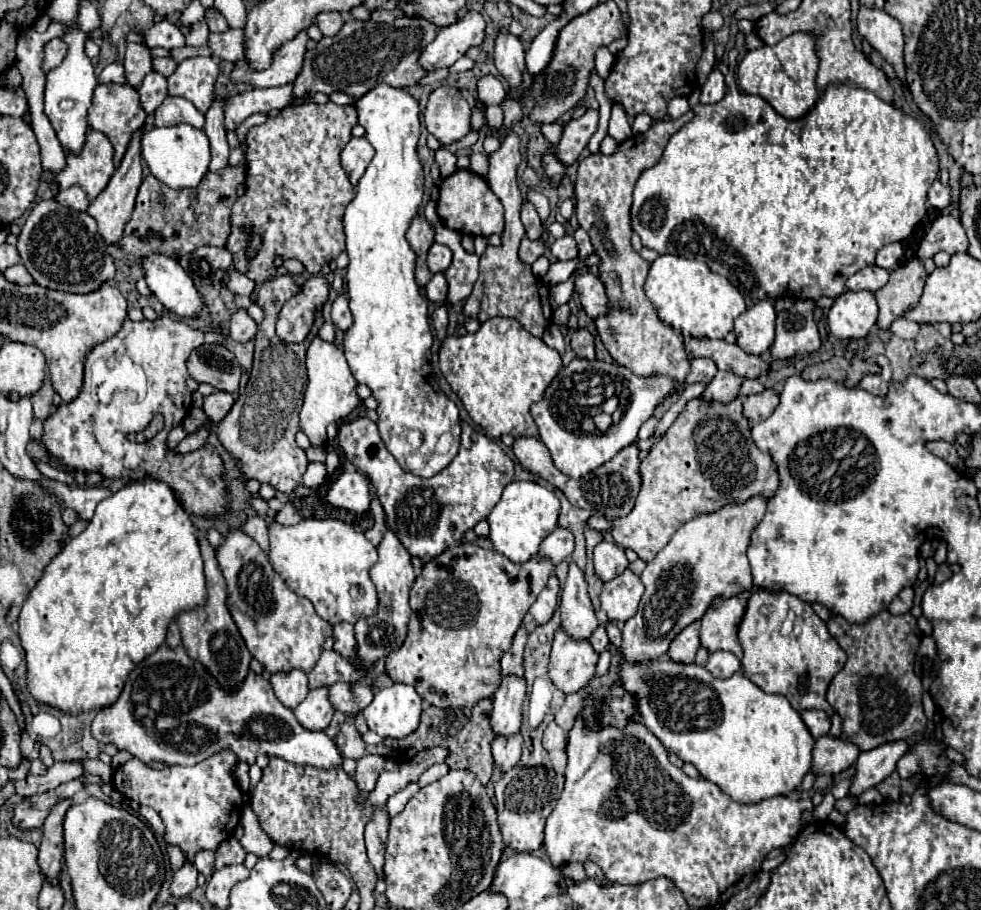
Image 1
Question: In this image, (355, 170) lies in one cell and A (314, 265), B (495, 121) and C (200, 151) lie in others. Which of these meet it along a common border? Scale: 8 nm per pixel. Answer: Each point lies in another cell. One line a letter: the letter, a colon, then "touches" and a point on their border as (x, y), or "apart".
A: touches (343, 167)
B: apart
C: apart

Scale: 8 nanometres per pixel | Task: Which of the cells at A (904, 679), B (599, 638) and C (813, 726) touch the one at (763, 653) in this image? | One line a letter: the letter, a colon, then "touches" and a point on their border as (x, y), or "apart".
A: touches (839, 671)
B: apart
C: touches (817, 708)

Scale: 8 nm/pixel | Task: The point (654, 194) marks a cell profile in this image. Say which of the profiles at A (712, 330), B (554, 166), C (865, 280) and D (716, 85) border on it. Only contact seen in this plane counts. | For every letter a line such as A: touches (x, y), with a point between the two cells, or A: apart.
A: touches (710, 269)
B: apart
C: touches (855, 273)
D: touches (714, 102)

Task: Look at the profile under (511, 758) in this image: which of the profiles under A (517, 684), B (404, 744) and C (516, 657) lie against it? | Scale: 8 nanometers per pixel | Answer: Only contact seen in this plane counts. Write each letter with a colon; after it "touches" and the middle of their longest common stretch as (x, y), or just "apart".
A: touches (509, 735)
B: touches (491, 750)
C: apart

